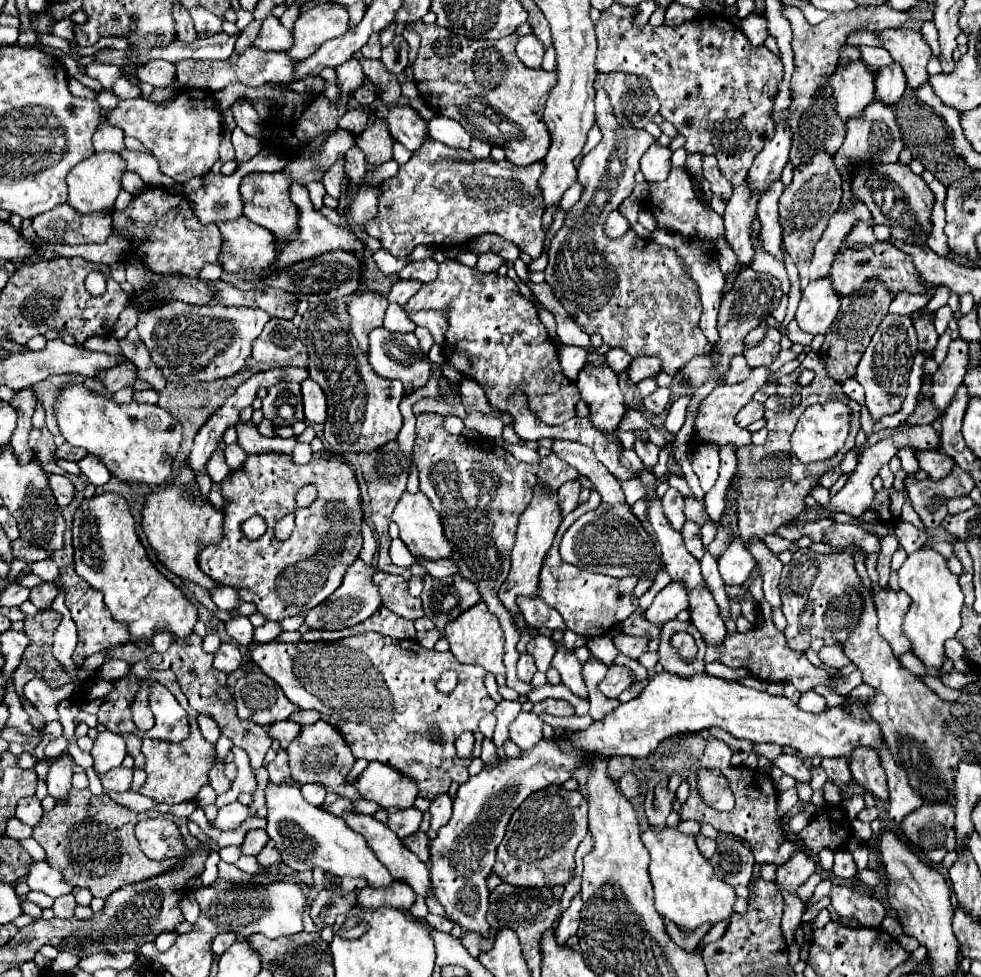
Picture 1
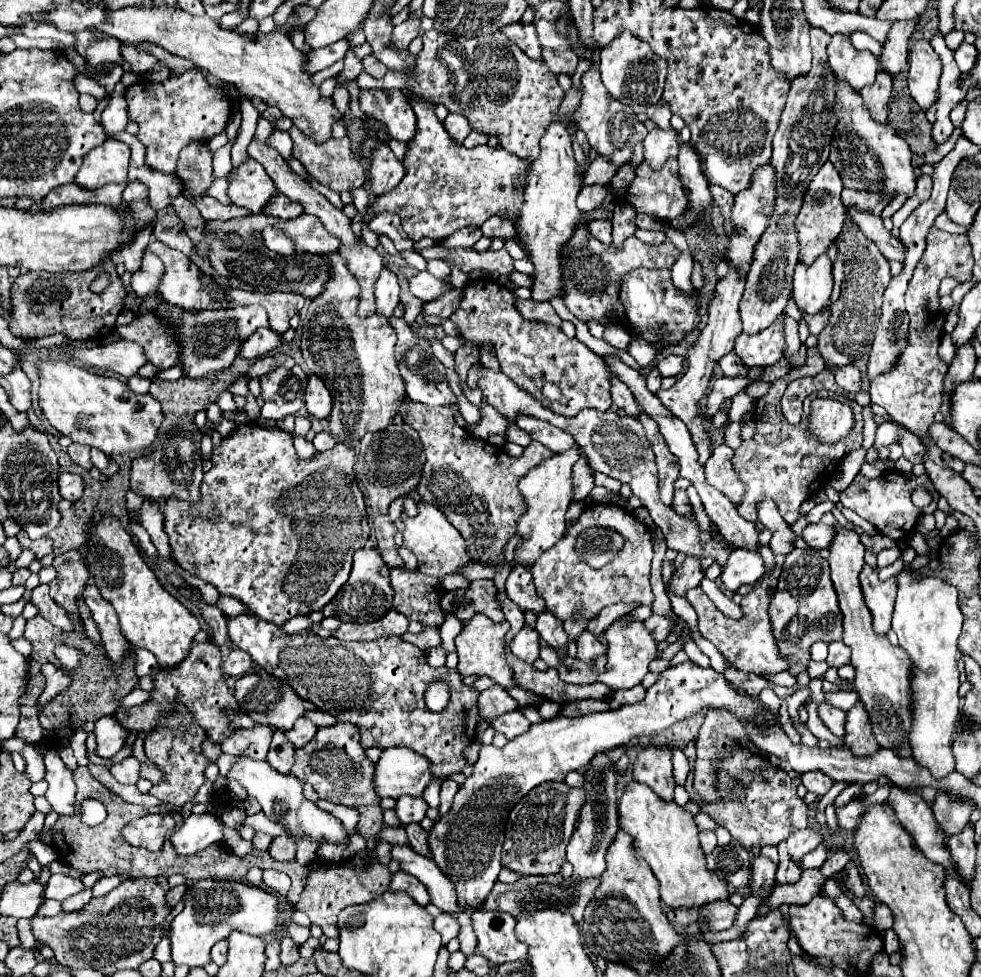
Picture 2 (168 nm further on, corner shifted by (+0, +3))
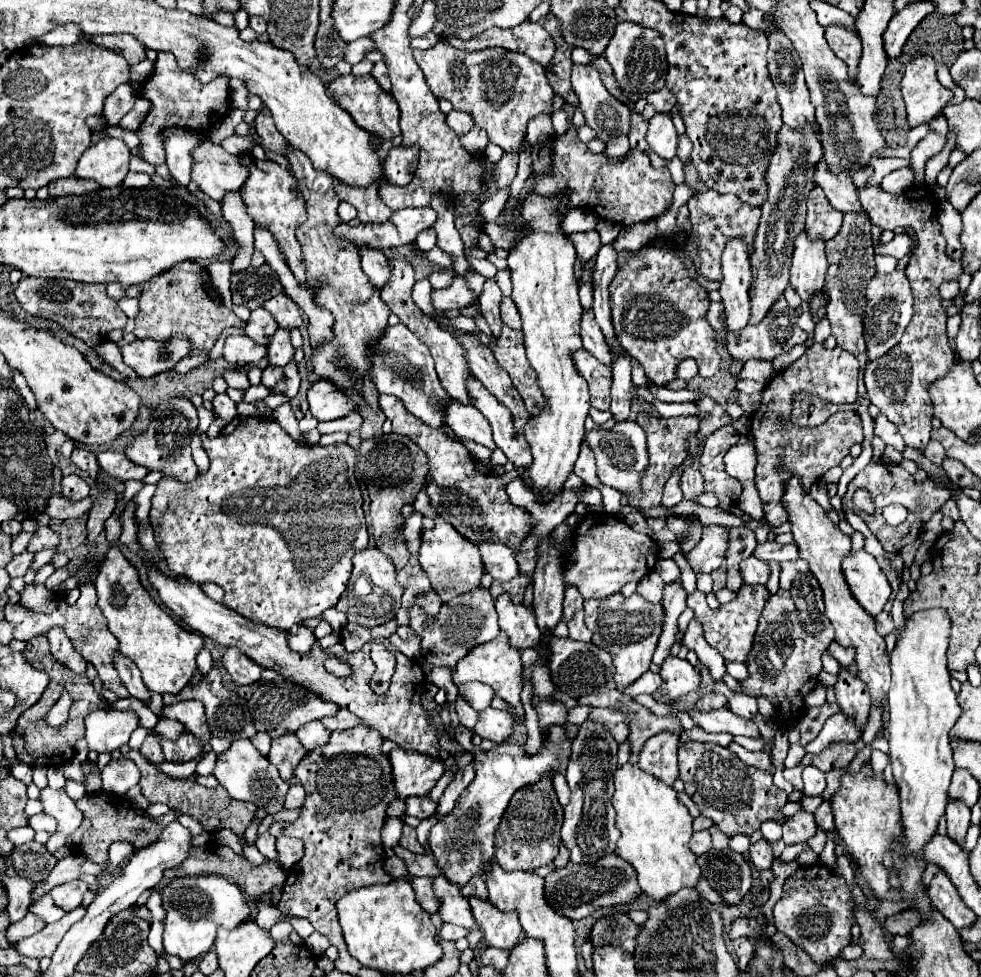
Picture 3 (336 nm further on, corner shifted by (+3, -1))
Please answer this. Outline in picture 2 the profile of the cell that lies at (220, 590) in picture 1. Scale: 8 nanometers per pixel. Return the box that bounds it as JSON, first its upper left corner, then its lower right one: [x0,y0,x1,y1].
[139,500,175,562]

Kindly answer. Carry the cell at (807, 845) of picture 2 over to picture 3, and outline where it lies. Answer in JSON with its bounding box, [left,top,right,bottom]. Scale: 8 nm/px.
[782,810,816,844]

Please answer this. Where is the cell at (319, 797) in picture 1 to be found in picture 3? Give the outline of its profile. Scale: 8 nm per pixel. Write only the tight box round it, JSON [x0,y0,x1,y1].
[284,782,304,810]

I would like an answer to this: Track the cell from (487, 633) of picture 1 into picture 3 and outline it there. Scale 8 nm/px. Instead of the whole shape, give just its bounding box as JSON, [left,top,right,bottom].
[454,632,524,718]

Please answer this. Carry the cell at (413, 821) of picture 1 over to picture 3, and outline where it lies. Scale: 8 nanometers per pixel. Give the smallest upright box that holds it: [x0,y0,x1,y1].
[406,796,438,820]

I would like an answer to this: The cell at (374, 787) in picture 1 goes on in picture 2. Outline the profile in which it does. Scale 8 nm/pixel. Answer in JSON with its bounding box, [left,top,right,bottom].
[373,748,431,798]

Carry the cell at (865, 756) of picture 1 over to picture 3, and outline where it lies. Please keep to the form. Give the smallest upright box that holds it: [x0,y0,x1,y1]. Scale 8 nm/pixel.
[834,668,870,728]

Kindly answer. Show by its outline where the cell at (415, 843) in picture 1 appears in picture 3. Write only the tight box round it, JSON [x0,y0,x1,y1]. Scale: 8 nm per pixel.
[400,826,426,854]

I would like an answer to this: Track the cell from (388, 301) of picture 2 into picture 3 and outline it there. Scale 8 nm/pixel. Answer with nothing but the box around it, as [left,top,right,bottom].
[360,246,390,288]

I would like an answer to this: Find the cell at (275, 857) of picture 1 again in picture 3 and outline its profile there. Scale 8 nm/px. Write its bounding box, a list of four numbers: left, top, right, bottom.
[278,836,304,868]

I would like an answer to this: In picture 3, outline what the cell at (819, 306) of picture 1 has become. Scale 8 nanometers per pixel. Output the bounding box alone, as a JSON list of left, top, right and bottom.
[790,232,828,300]

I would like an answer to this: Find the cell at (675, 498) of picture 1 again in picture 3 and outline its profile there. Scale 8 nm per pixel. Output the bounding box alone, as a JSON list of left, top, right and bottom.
[628,412,700,508]

